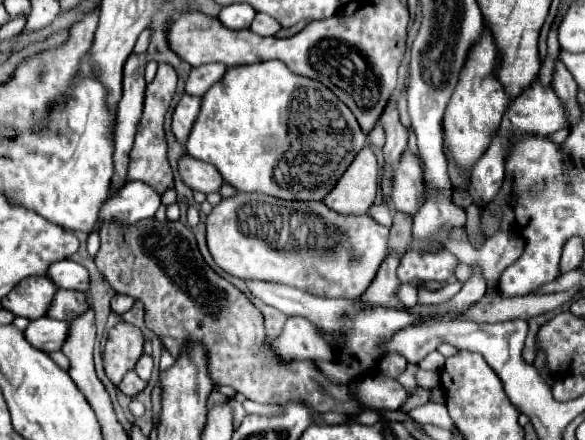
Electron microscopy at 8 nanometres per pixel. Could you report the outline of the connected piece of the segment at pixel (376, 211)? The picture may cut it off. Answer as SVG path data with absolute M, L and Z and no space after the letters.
M377 204L377 206L371 206L371 210L369 210L369 216L371 218L375 218L379 224L383 224L383 226L391 226L391 222L393 222L393 210L391 208L387 208L385 204Z

